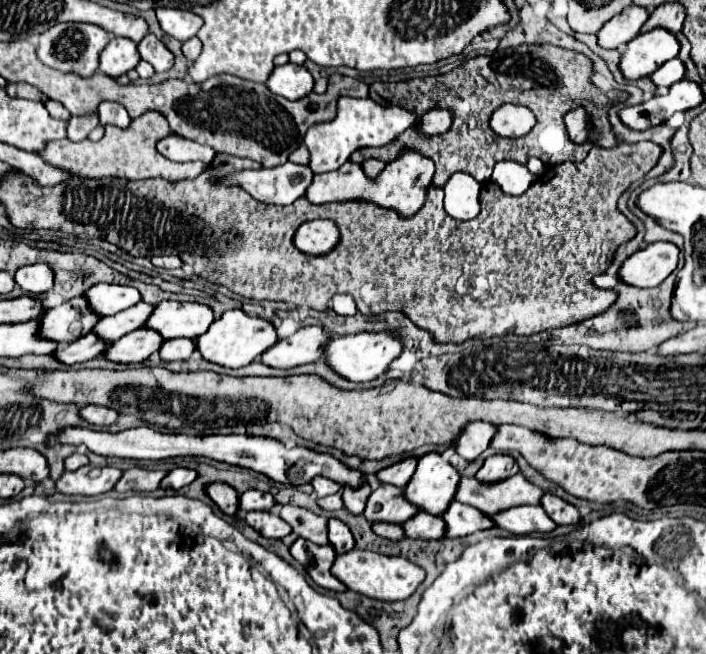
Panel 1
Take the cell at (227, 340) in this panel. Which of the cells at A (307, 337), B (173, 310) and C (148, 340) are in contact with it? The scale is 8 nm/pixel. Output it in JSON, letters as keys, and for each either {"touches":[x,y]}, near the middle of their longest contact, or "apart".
{"A":{"touches":[267,349]},"B":{"touches":[206,330]},"C":"apart"}

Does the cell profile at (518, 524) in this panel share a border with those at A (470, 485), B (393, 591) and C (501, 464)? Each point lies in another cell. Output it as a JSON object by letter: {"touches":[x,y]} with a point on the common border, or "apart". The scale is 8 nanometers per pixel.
{"A":{"touches":[514,506]},"B":"apart","C":"apart"}

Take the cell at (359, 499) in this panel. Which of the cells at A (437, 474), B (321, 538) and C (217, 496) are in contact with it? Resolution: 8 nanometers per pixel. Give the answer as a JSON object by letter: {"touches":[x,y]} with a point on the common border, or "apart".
{"A":"apart","B":"apart","C":"apart"}

